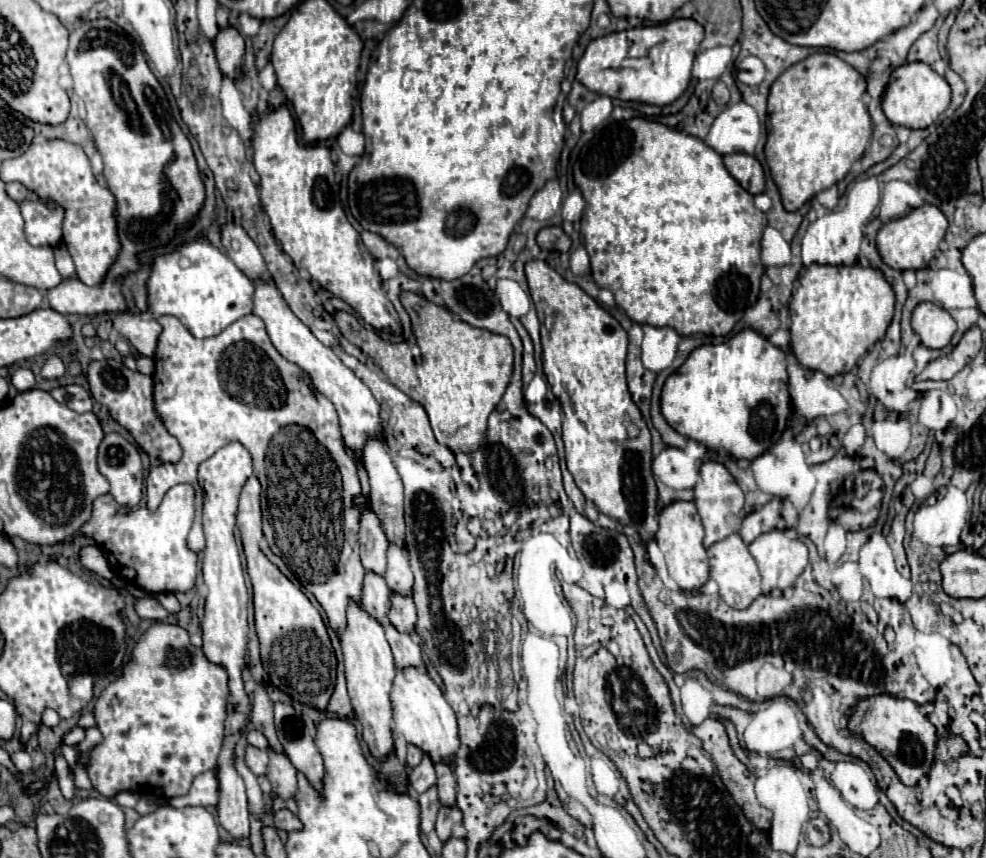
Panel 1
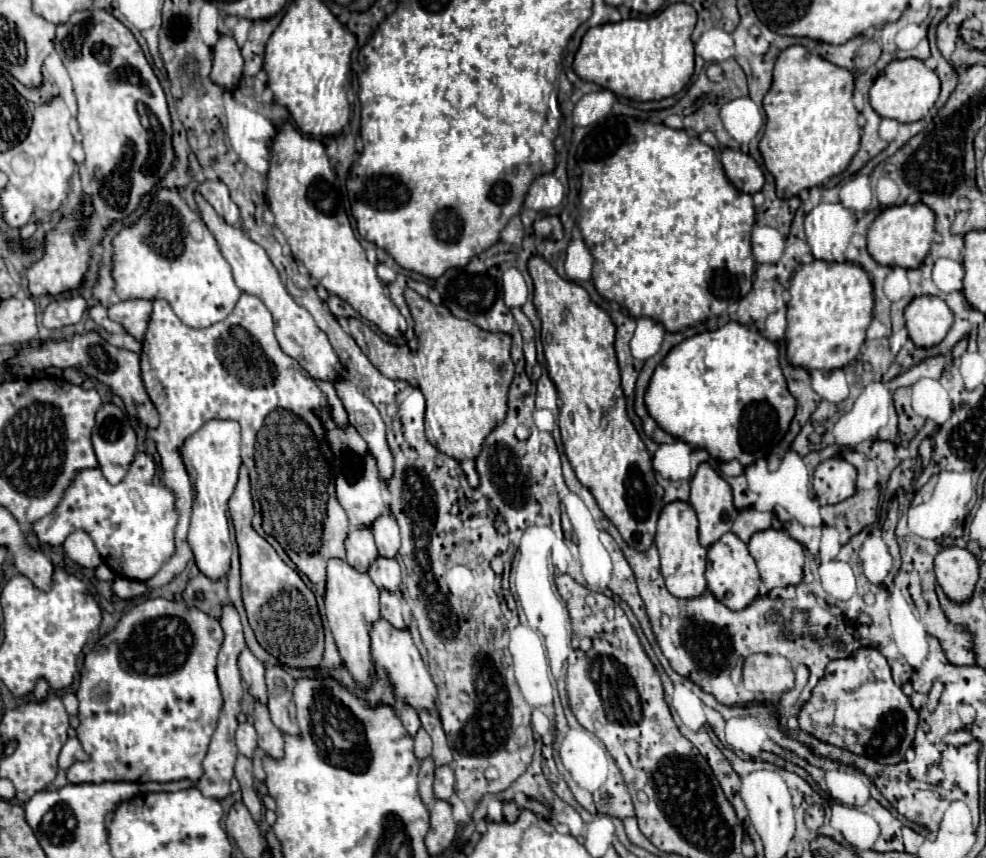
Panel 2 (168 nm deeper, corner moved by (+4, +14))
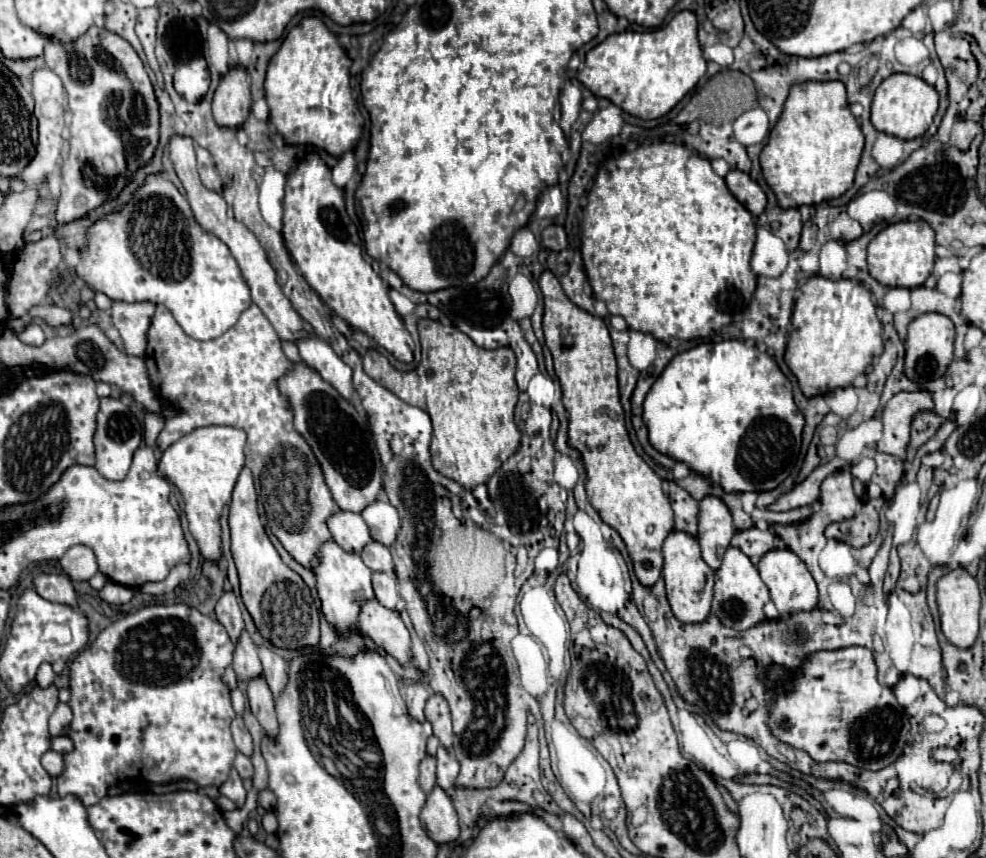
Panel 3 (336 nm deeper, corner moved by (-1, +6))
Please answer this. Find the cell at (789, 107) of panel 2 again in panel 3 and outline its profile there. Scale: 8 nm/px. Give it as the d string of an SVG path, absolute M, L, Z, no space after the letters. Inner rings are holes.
M841 80L793 84L783 112L761 150L761 168L781 208L819 204L841 196L853 186L865 146L857 118L849 110L847 88Z

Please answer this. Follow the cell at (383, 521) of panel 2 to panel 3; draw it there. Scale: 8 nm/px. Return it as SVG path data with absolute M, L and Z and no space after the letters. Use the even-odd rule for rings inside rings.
M385 498L367 506L361 512L361 516L369 526L373 540L381 542L387 548L395 542L397 530L399 530L399 516L397 516L397 510Z

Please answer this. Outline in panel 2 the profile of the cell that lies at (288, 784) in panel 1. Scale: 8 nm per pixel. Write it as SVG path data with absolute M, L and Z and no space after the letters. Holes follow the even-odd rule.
M260 702L254 704L254 728L258 732L258 746L272 758L280 758L284 754L284 738L282 732L272 724L268 708Z

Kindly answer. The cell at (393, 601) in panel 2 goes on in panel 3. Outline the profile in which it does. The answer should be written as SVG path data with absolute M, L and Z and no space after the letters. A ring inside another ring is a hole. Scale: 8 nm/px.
M375 572L373 574L373 590L375 598L389 610L395 610L399 592L397 592L397 576L395 574L385 574L385 572Z

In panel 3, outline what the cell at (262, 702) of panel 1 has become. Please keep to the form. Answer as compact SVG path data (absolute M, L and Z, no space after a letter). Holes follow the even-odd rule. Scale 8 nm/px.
M243 632L235 652L233 652L233 670L237 674L239 682L249 682L253 678L263 676L263 668L261 668L261 660L257 656L257 646L251 642L249 634Z

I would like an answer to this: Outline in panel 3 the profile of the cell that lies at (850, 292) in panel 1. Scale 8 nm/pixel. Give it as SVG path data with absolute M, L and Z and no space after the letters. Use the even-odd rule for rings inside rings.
M817 274L817 276L811 276L801 286L801 294L795 300L785 362L787 362L789 370L797 376L799 386L805 396L825 394L829 390L849 386L855 380L855 376L865 372L865 368L871 364L871 360L883 352L881 334L883 334L883 324L877 318L877 306L871 300L871 292L863 284L853 282L849 278L831 280L831 278Z

